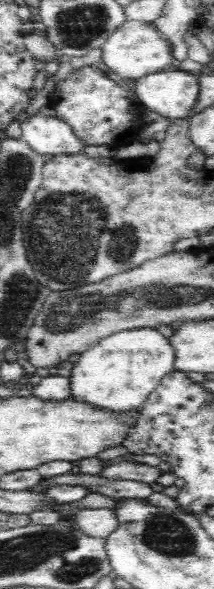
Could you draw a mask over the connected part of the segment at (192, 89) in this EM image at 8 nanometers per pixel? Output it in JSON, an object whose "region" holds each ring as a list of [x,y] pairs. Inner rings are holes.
{"region":[[[166,66],[162,71],[143,75],[133,80],[136,85],[136,101],[145,111],[153,110],[163,117],[171,120],[185,118],[192,109],[198,97],[198,78],[192,73],[173,67]]]}

